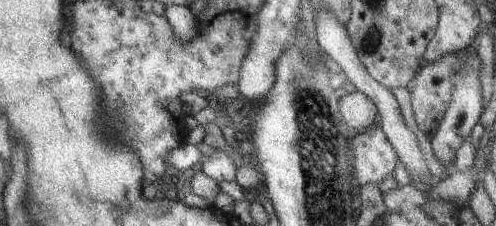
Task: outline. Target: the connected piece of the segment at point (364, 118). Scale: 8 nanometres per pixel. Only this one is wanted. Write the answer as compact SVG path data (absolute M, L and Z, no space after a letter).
M355 90L341 98L339 111L343 115L343 121L349 129L364 131L371 129L380 115L377 104L362 91Z

